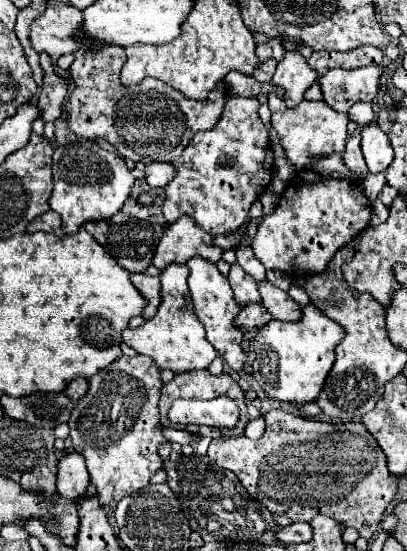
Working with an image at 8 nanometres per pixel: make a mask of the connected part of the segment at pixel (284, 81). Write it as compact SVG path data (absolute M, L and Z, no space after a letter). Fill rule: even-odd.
M285 52L285 58L277 64L277 72L273 76L273 84L285 88L285 104L289 108L303 102L305 90L317 80L317 72L307 64L307 60L295 52Z

